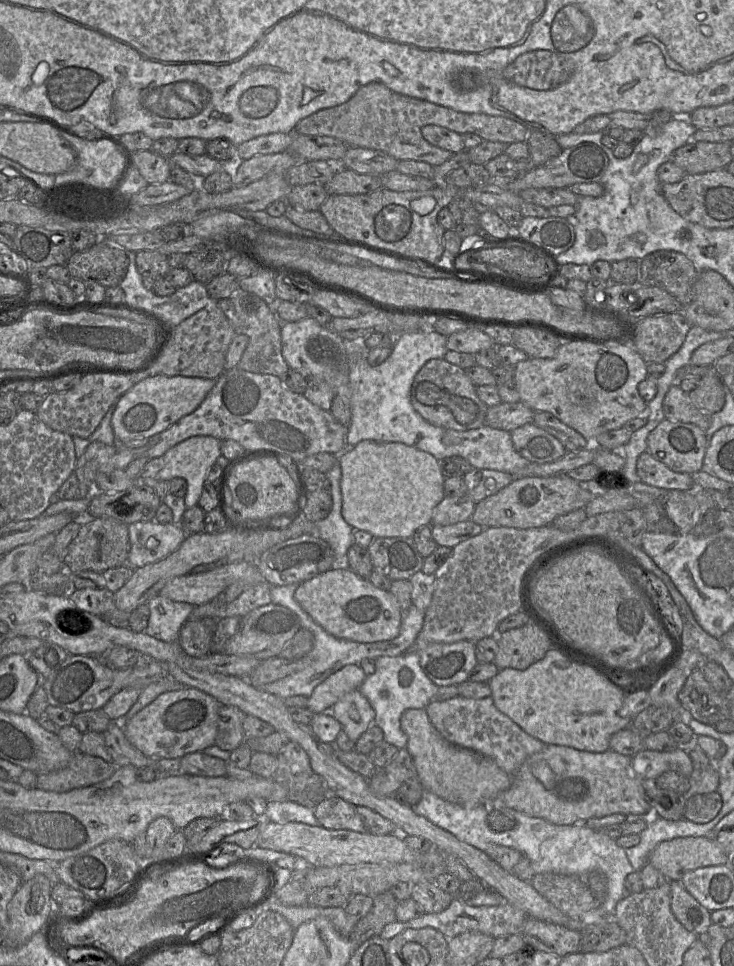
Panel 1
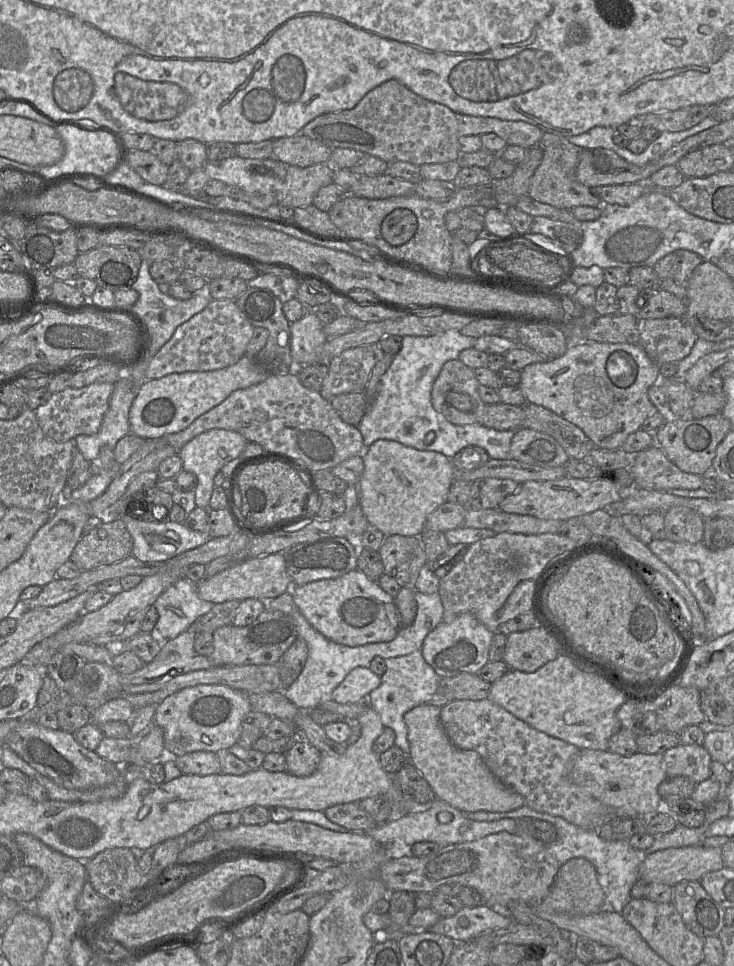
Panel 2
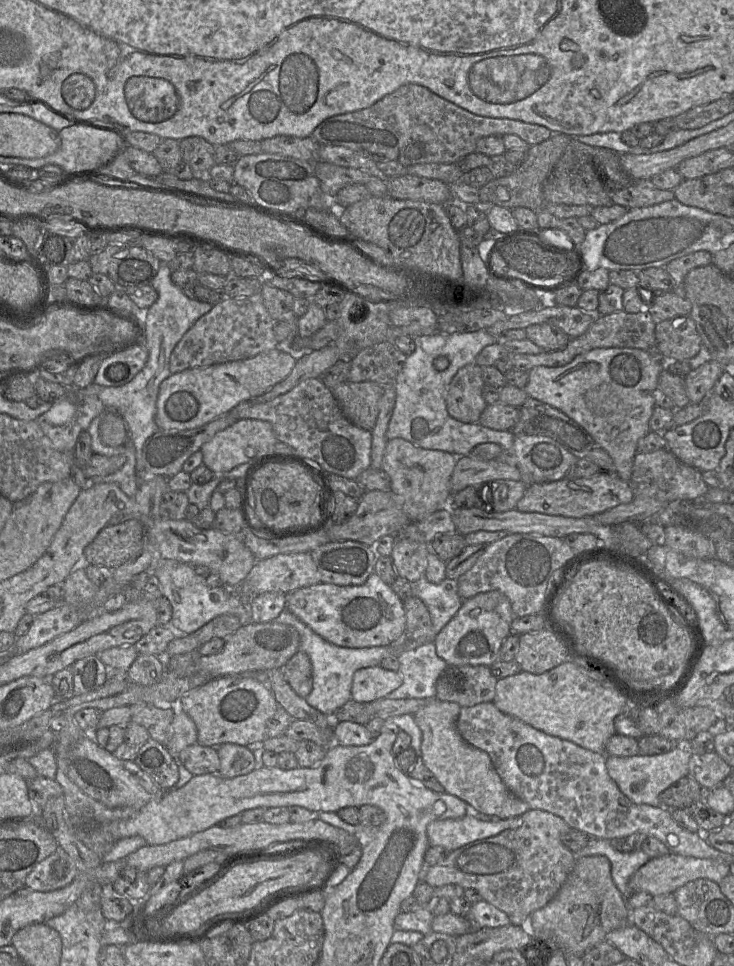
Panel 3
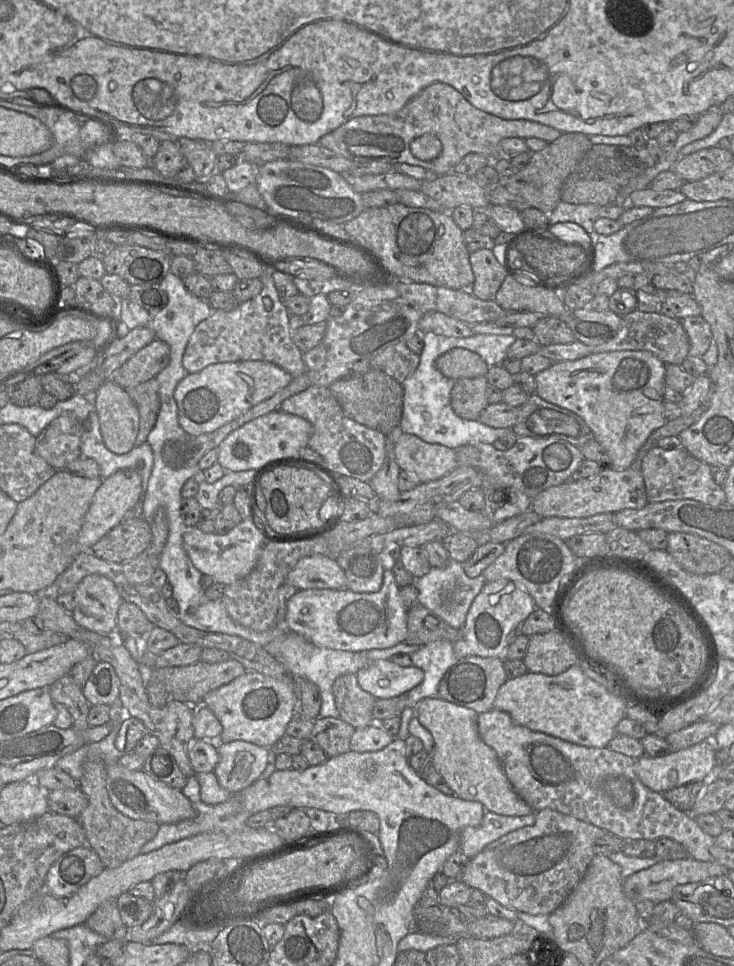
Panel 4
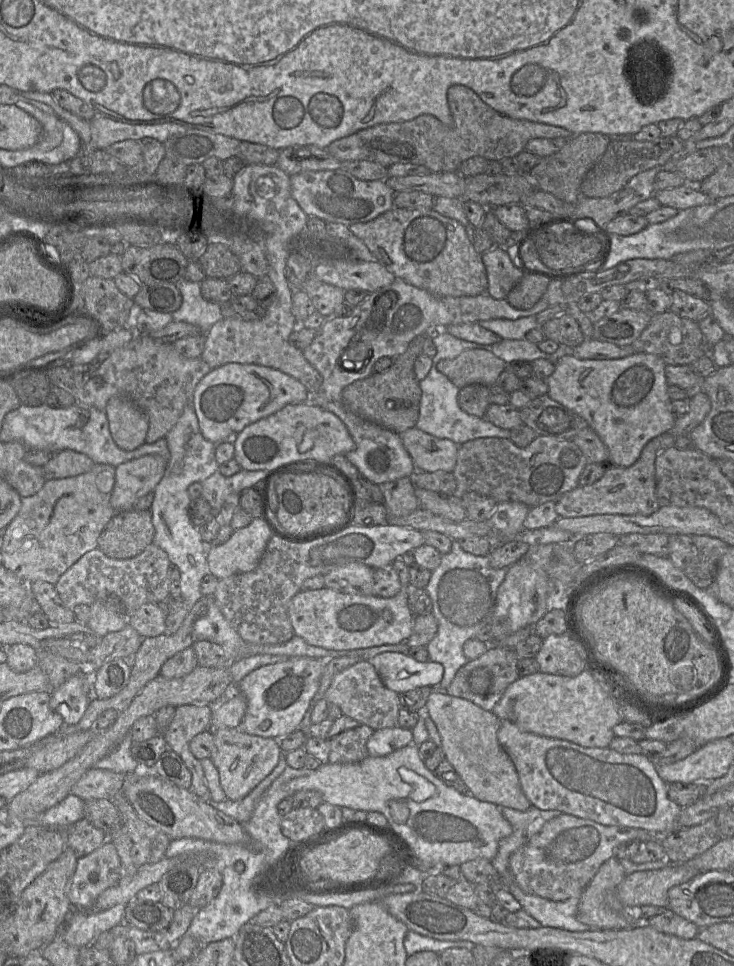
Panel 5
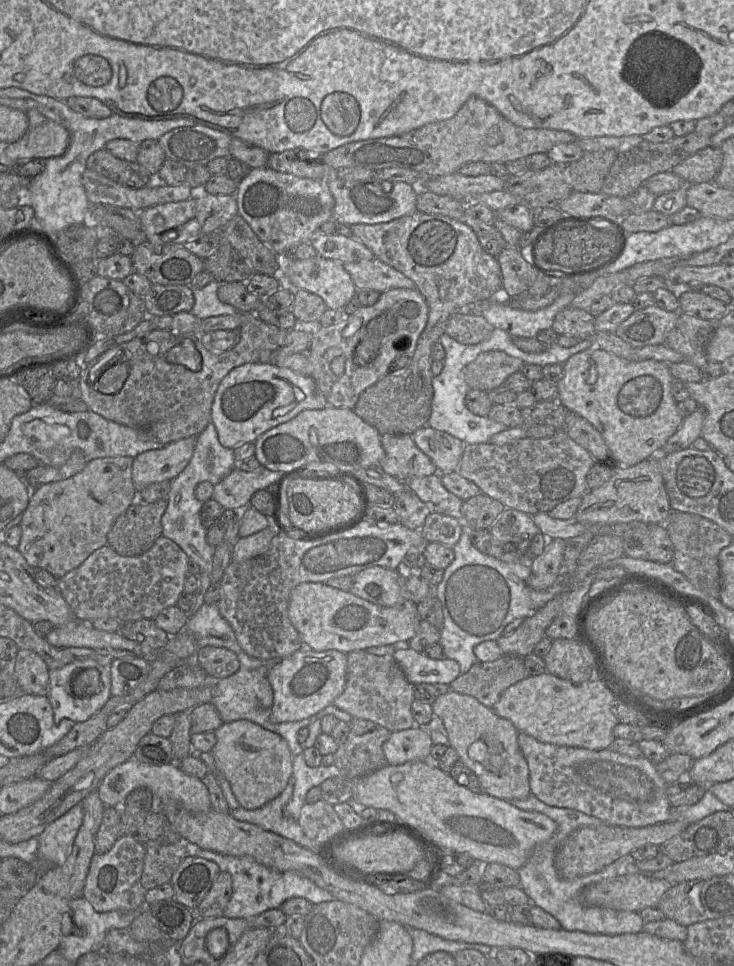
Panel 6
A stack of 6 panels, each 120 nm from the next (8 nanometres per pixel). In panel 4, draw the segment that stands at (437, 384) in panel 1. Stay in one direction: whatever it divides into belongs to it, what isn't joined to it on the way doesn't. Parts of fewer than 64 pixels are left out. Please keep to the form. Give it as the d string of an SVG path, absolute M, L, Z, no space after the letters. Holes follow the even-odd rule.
M484 376L456 380L450 393L454 412L462 419L478 420L489 404L486 397L487 385Z

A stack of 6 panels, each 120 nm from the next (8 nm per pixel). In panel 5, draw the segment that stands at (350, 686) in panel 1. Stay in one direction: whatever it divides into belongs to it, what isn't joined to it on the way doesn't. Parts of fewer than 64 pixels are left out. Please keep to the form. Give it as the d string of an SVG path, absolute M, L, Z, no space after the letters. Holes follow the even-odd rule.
M384 652L369 661L383 684L399 694L418 687L432 687L443 677L444 668L438 662L419 662L406 653Z

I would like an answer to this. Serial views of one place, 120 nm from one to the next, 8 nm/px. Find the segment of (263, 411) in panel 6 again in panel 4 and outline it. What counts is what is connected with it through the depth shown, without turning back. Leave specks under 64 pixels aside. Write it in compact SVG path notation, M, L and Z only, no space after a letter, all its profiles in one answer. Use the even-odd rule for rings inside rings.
M247 360L210 364L197 373L189 373L176 386L174 398L178 408L179 424L190 435L213 432L254 405L271 397L287 386L293 378L288 371L269 361Z

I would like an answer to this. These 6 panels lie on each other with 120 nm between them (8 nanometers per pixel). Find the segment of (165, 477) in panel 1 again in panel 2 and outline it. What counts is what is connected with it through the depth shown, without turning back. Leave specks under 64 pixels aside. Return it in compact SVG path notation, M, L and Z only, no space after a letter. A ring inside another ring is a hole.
M211 429L196 436L178 451L183 470L193 473L197 478L194 489L196 507L207 508L213 492L214 478L228 462L238 458L243 452L247 439L238 432L225 429Z

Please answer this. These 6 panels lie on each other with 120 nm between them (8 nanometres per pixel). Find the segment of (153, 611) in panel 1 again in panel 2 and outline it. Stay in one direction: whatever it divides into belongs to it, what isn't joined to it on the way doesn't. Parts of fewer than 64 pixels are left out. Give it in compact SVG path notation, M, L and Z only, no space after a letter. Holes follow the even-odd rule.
M184 576L180 577L157 598L153 607L157 610L159 617L151 634L157 635L162 641L174 639L211 610L214 603L205 601L198 596L197 583Z

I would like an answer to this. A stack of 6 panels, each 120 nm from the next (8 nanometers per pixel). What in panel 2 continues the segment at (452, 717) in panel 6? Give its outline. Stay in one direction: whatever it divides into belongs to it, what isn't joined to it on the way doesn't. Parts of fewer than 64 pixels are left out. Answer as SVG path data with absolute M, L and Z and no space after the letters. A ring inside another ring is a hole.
M422 704L404 714L410 744L409 761L422 773L435 796L462 812L509 812L525 805L525 799L502 783L481 756L473 750L456 747L440 721L441 707Z

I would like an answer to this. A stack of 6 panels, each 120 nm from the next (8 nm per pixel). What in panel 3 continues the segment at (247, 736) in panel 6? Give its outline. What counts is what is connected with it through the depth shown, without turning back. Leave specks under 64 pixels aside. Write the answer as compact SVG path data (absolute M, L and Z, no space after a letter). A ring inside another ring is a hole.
M223 743L214 747L220 758L218 774L224 778L246 775L256 768L252 749L235 743Z

